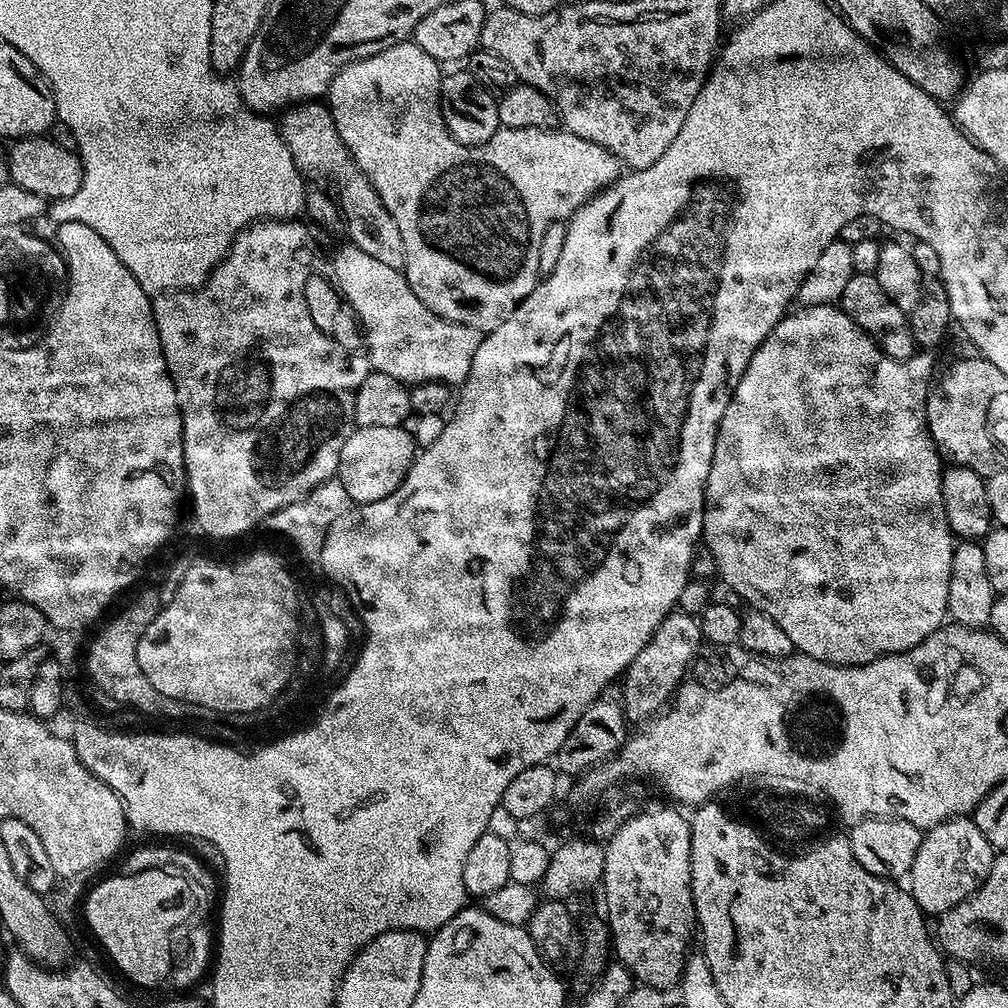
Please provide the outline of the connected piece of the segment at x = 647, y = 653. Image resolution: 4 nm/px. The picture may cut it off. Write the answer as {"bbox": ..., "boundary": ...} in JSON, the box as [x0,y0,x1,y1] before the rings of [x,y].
{"bbox":[622,610,701,722],"boundary":[[[673,610],[660,623],[658,630],[654,630],[650,642],[646,642],[642,650],[638,650],[634,662],[630,662],[627,672],[622,677],[624,715],[629,721],[647,722],[665,711],[671,705],[676,693],[680,691],[681,685],[701,651],[699,619],[695,615],[692,617],[688,612],[680,611]]]}

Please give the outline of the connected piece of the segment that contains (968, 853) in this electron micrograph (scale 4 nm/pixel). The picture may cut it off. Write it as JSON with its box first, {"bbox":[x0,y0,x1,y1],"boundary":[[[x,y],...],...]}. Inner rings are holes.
{"bbox":[906,818,993,914],"boundary":[[[957,818],[927,829],[918,854],[914,854],[914,866],[906,877],[907,887],[921,912],[939,914],[973,896],[986,874],[990,874],[993,855],[992,843],[978,830],[975,819]]]}

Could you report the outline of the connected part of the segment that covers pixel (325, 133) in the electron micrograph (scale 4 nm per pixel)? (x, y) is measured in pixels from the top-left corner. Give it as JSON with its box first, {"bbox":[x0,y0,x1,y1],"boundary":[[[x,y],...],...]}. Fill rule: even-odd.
{"bbox":[278,102,406,269],"boundary":[[[300,102],[289,107],[279,117],[278,127],[288,143],[292,157],[301,170],[308,170],[315,164],[332,164],[332,176],[340,183],[338,205],[342,213],[343,223],[348,224],[348,236],[355,247],[366,250],[370,258],[378,258],[378,262],[386,262],[386,266],[403,269],[406,262],[406,246],[402,242],[402,233],[398,231],[398,222],[386,210],[378,190],[367,180],[350,159],[348,147],[336,129],[332,113],[324,102]]]}

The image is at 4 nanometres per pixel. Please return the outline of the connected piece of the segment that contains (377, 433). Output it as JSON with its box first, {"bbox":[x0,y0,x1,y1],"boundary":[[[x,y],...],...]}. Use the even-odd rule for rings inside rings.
{"bbox":[337,425,418,504],"boundary":[[[403,425],[394,426],[370,426],[353,429],[350,438],[346,440],[339,456],[339,470],[337,475],[339,480],[346,487],[349,499],[356,504],[369,504],[393,493],[395,489],[404,481],[410,466],[415,460],[418,446],[413,433]]]}

